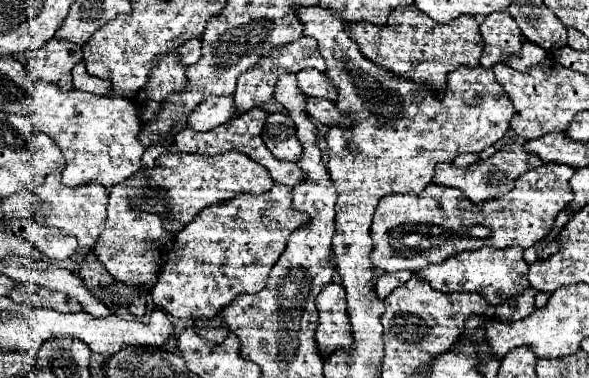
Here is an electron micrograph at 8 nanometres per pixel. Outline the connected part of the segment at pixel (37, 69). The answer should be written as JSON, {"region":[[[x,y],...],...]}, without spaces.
{"region":[[[52,38],[46,46],[28,52],[26,72],[32,82],[50,82],[58,84],[64,92],[74,88],[72,86],[72,68],[82,56],[82,48],[76,44],[70,44],[66,40]]]}

